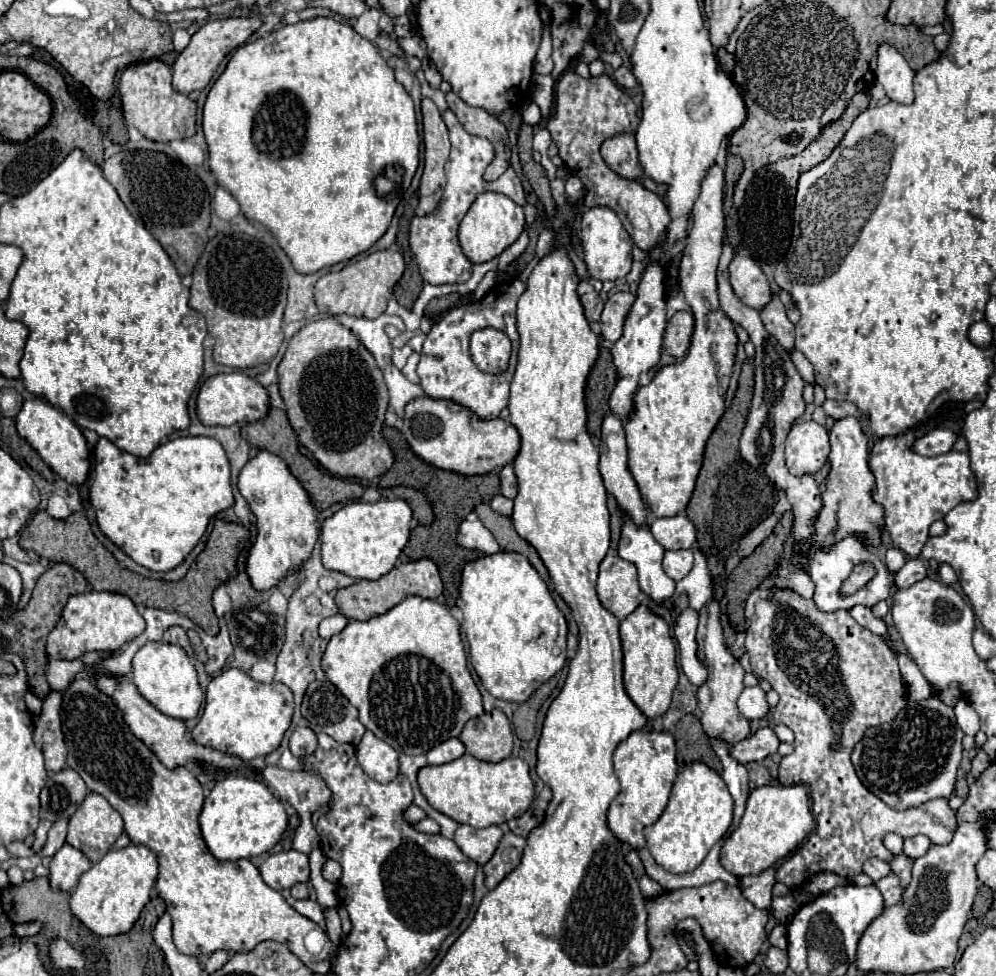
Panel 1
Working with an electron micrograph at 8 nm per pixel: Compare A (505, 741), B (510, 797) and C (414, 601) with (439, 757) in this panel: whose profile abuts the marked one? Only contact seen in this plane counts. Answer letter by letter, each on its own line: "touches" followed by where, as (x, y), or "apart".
A: touches (463, 744)
B: touches (449, 761)
C: touches (441, 743)

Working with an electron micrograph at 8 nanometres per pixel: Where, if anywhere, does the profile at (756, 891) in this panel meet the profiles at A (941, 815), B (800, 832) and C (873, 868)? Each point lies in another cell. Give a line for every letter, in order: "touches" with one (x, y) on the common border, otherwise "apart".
A: touches (774, 882)
B: touches (755, 874)
C: apart

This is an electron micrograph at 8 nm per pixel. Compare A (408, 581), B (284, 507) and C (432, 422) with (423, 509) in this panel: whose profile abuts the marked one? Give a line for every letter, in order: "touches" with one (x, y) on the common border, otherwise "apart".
A: apart
B: apart
C: apart

